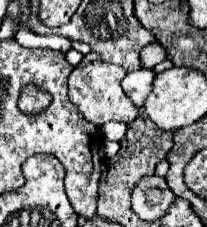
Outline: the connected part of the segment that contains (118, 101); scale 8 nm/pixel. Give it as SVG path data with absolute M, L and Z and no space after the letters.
M88 53L84 55L82 63L74 67L68 79L68 89L70 89L70 101L76 105L76 109L94 125L104 125L108 121L120 121L120 123L132 123L140 111L138 107L126 97L126 93L120 87L122 77L126 75L124 69L120 69L114 63L106 63L100 59L98 53Z

